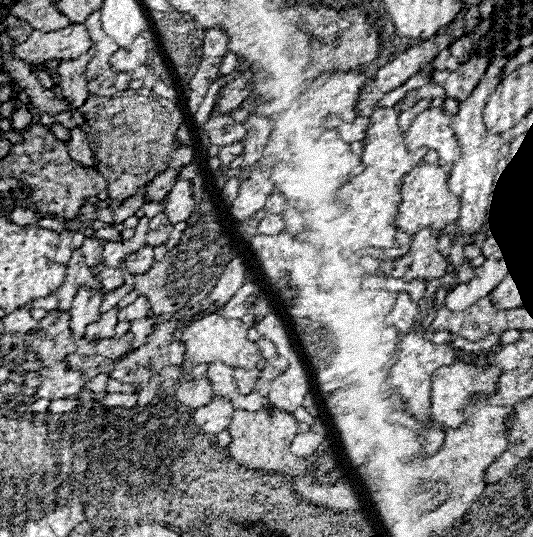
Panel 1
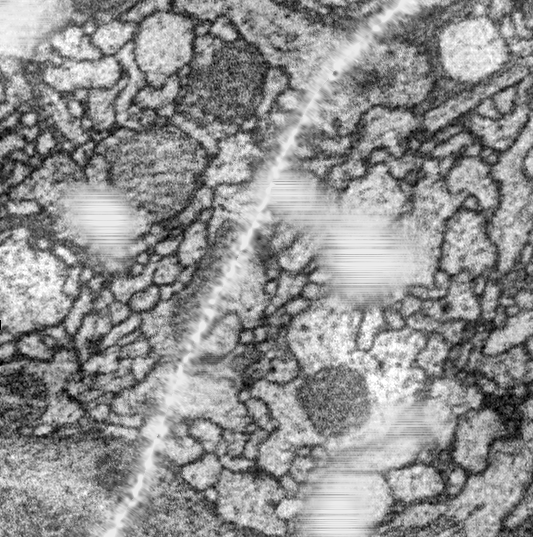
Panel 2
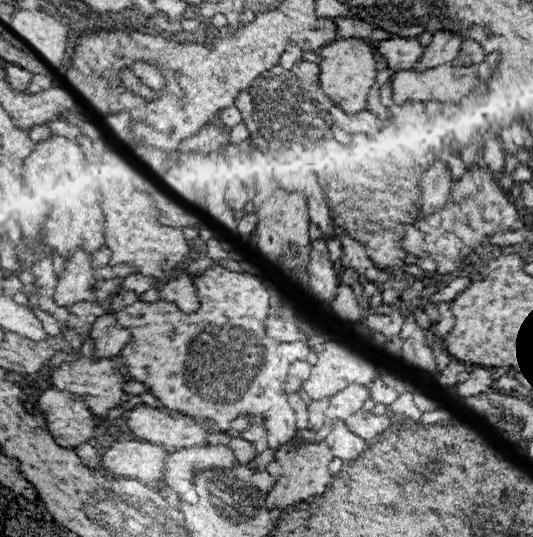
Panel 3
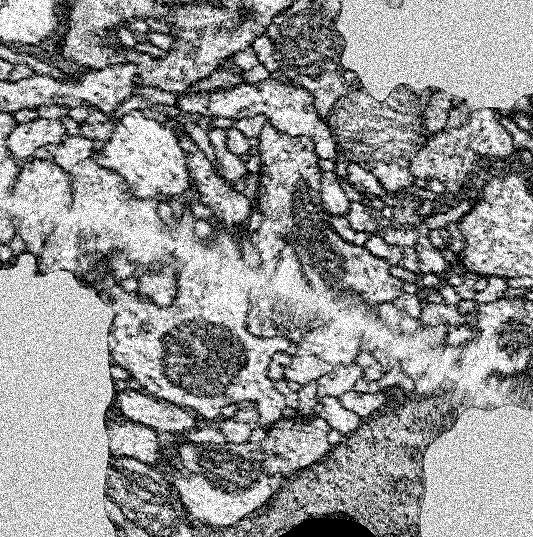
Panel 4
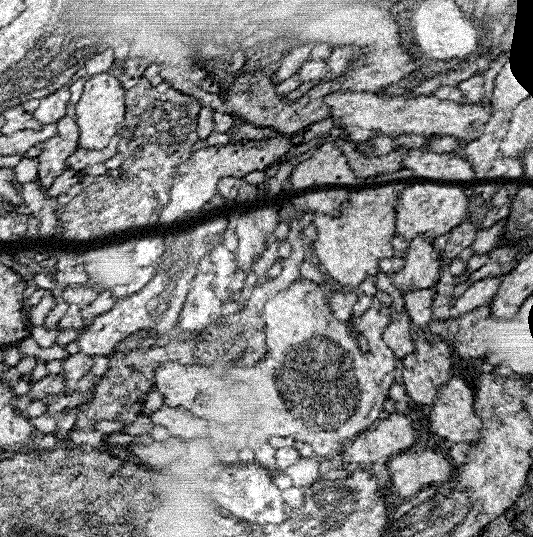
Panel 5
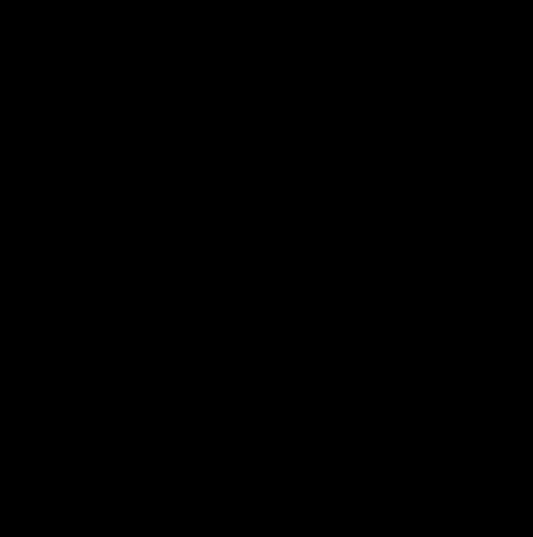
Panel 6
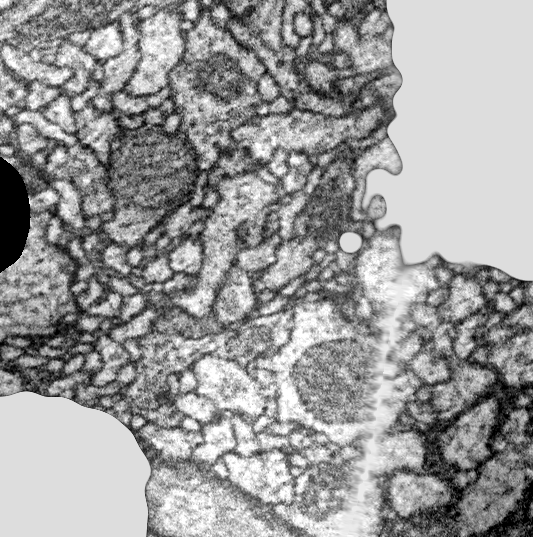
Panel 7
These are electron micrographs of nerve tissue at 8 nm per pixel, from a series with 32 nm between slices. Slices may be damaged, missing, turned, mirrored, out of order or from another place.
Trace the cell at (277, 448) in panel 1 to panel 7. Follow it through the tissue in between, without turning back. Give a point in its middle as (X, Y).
(266, 475)

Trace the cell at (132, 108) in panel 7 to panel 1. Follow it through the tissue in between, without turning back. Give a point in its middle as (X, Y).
(127, 61)

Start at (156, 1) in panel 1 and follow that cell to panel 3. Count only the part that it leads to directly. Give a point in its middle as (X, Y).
(292, 53)

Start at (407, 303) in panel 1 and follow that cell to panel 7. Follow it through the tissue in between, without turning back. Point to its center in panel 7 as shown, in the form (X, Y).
(432, 370)

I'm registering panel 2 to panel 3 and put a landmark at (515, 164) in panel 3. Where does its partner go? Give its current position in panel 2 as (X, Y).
(23, 149)

